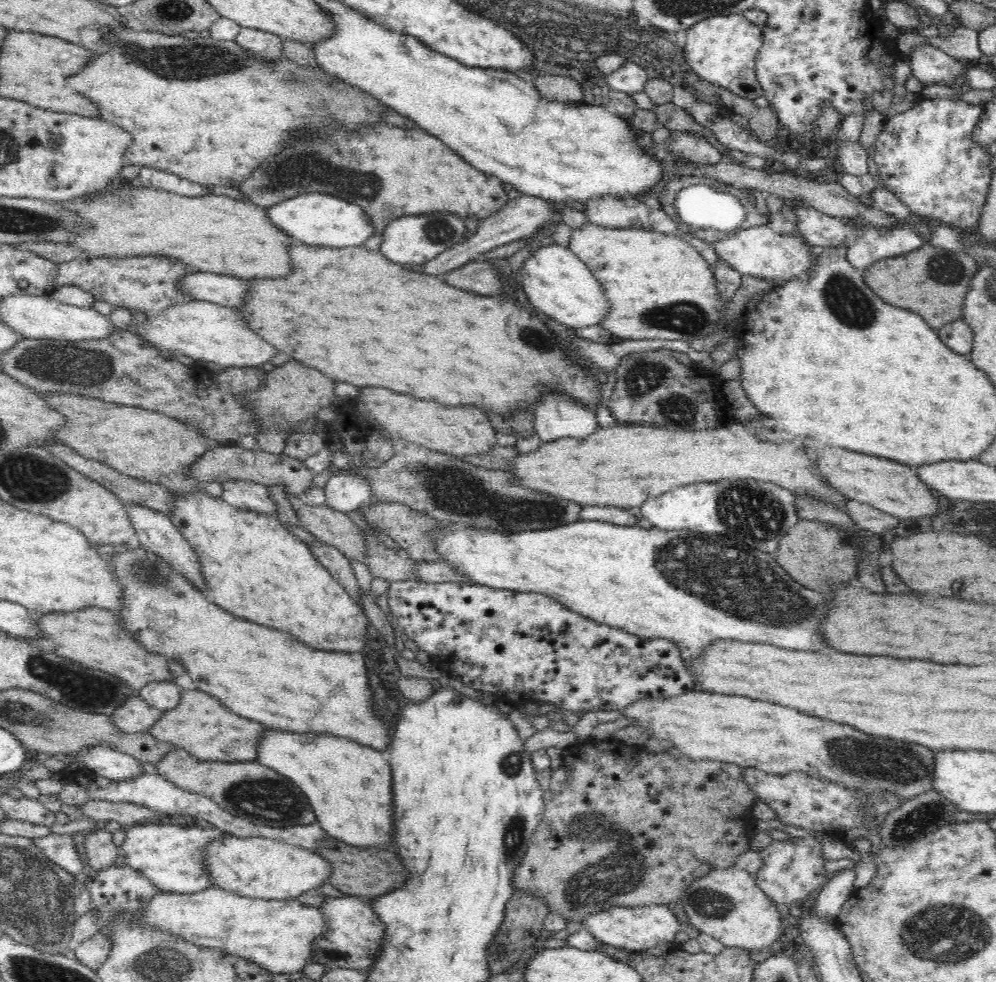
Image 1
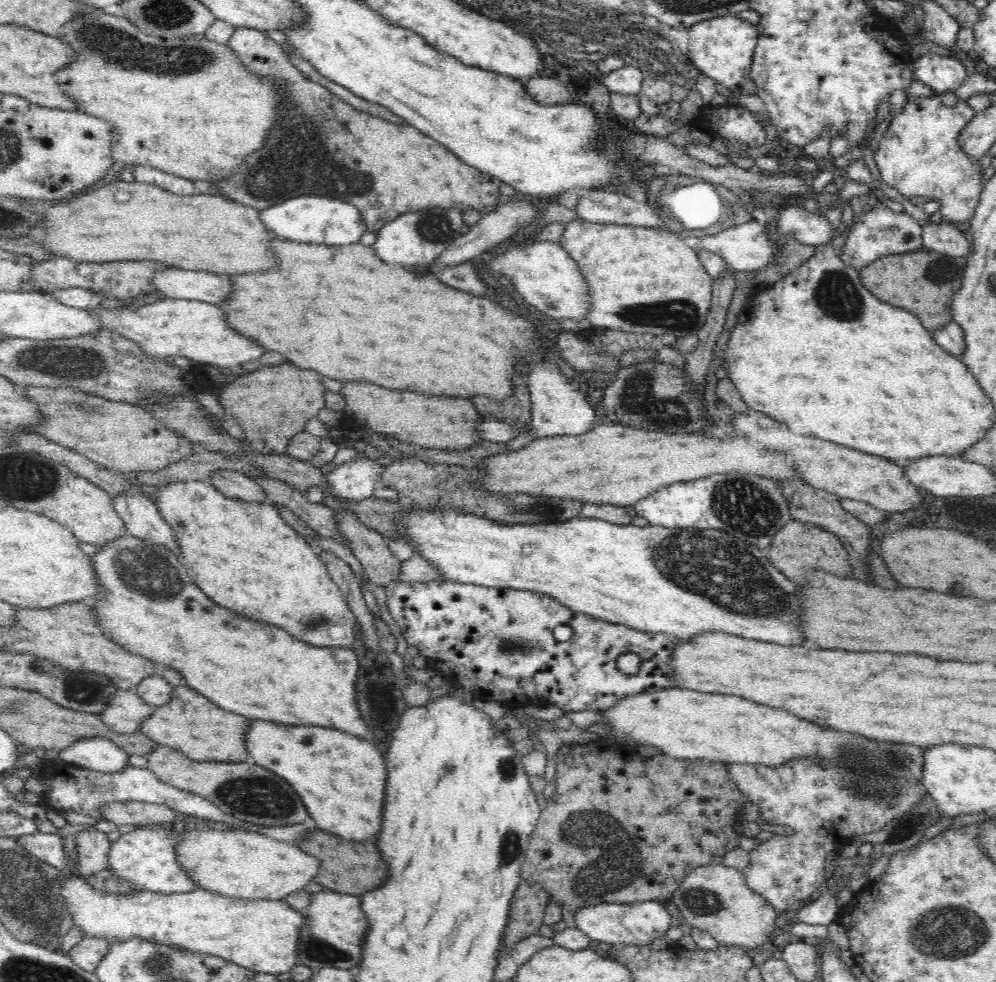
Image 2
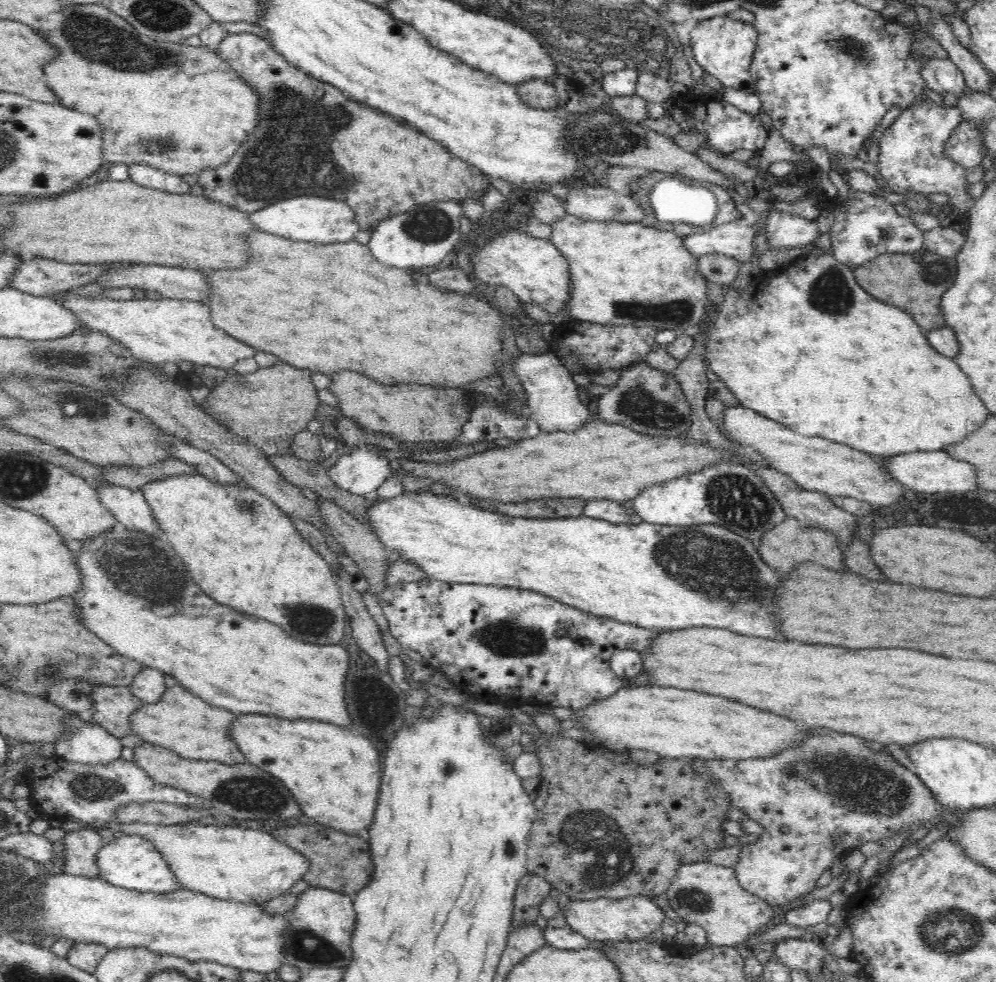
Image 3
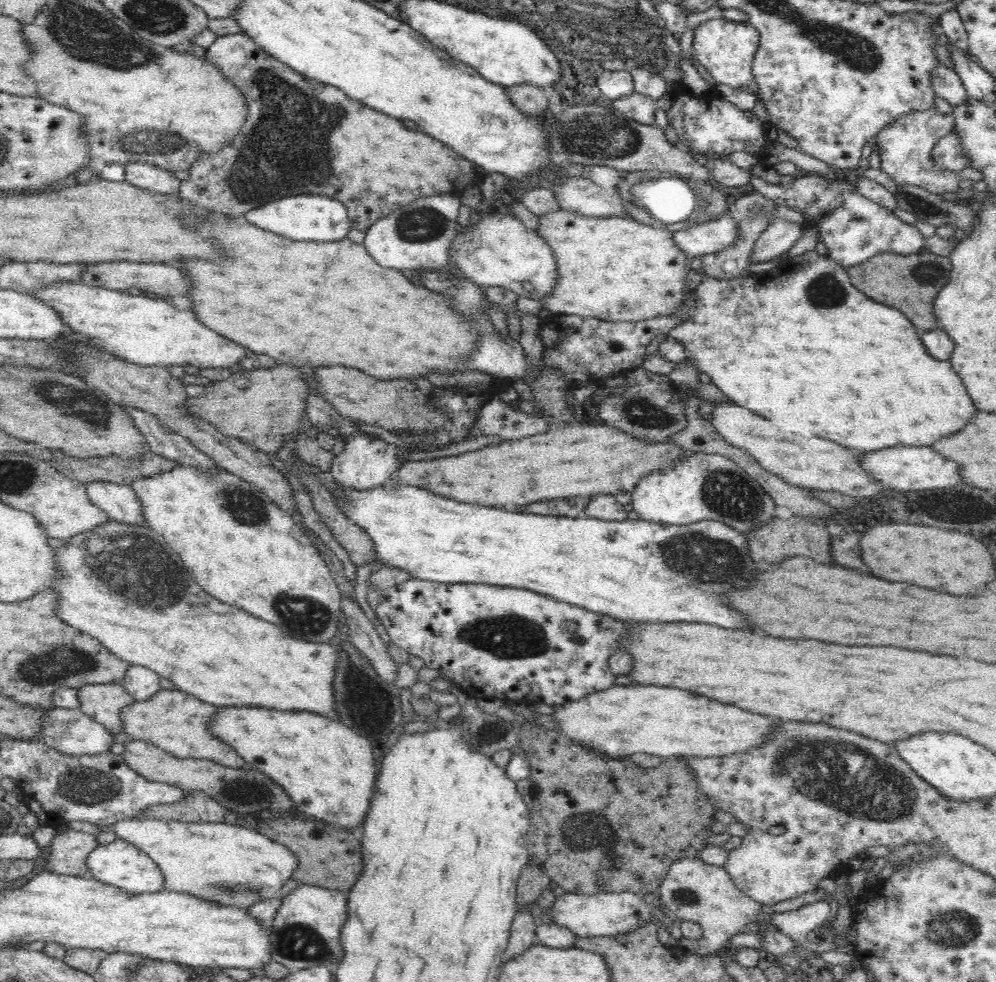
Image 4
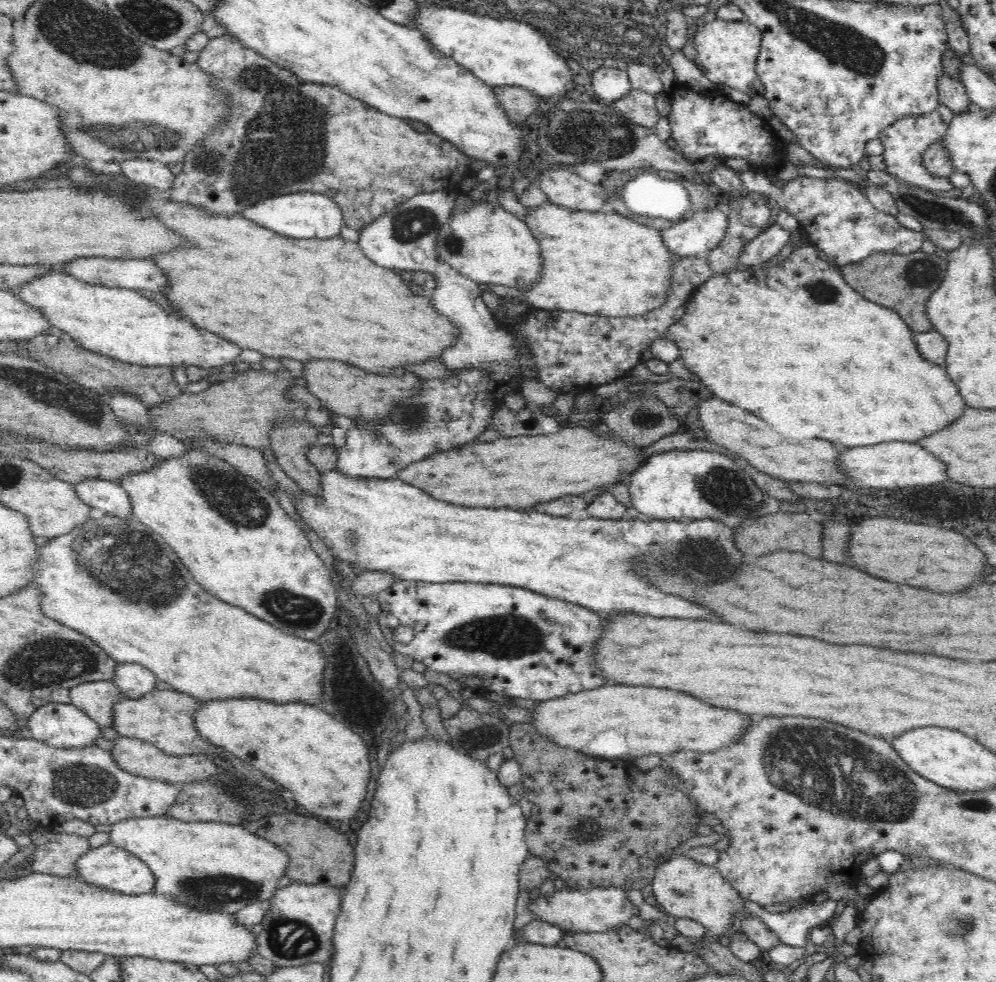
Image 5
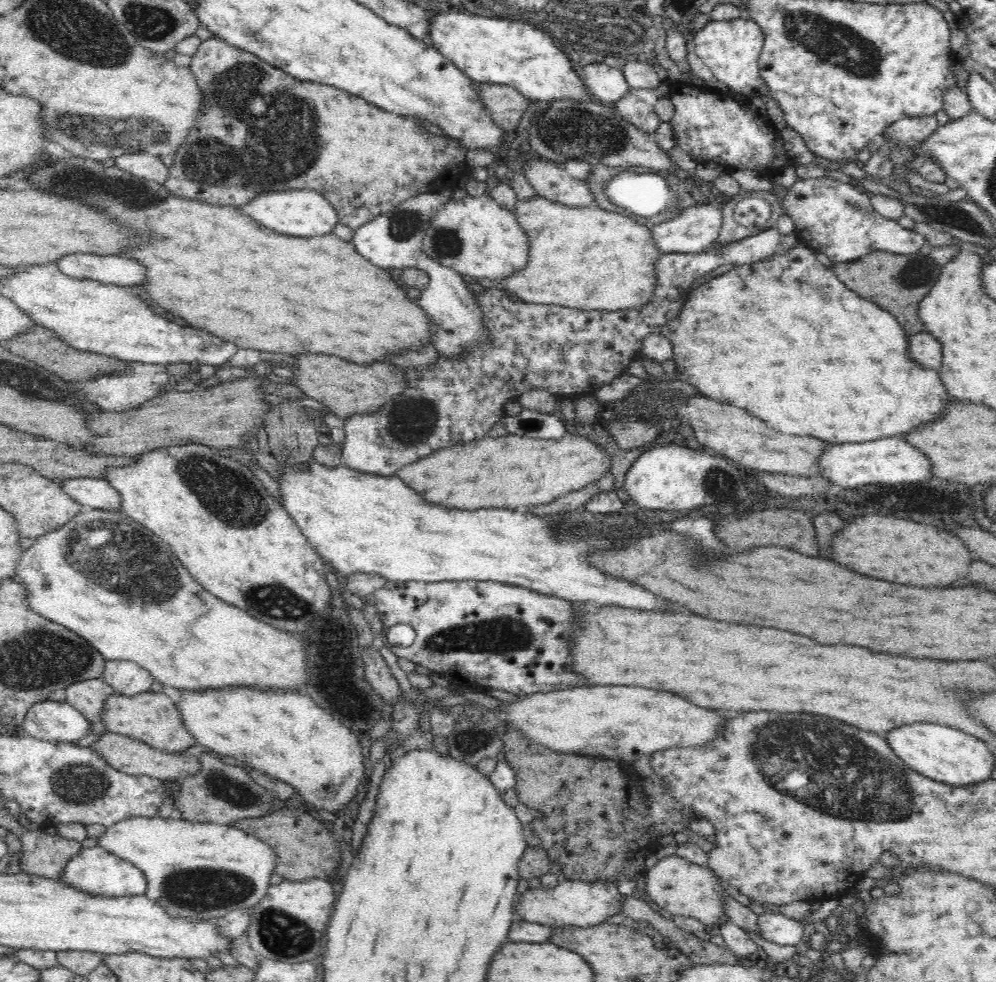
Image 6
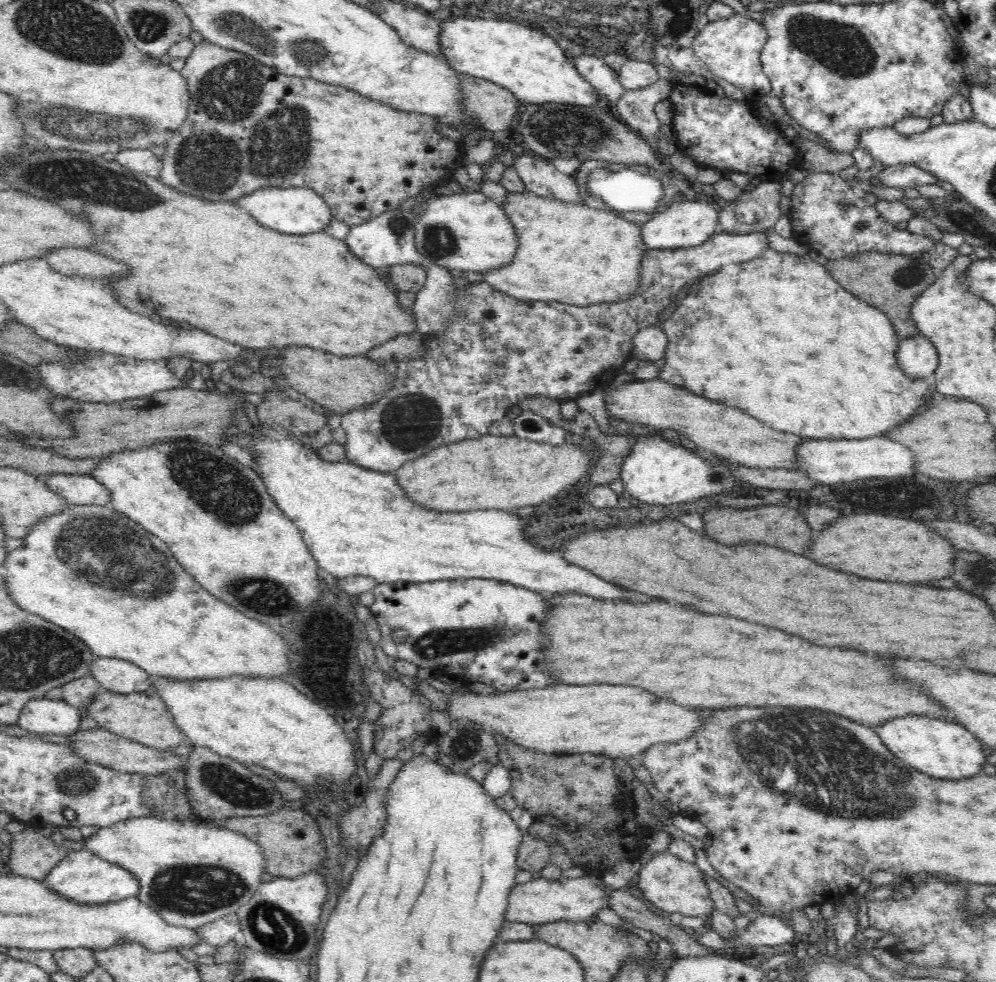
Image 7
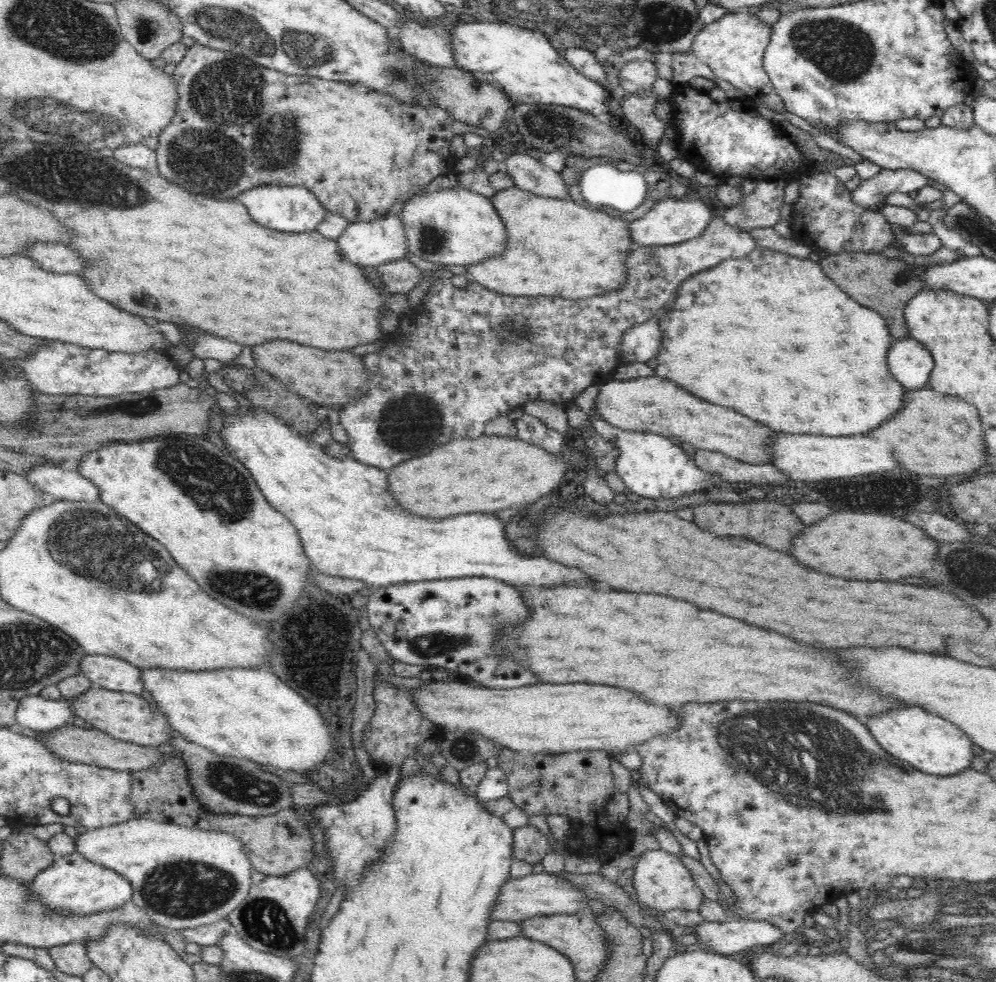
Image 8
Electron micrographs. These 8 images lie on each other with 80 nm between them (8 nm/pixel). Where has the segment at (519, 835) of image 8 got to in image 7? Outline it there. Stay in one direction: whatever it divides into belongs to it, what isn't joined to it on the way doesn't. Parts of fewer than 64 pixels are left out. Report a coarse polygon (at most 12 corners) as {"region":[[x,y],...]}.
{"region":[[522,832],[517,866],[541,870],[550,860],[543,838]]}

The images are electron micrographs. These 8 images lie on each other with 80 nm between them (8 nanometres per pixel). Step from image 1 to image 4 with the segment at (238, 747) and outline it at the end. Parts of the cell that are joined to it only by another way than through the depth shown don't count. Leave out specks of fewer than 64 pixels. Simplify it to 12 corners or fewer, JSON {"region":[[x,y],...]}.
{"region":[[176,686],[122,710],[124,732],[180,758],[250,769],[220,707]]}

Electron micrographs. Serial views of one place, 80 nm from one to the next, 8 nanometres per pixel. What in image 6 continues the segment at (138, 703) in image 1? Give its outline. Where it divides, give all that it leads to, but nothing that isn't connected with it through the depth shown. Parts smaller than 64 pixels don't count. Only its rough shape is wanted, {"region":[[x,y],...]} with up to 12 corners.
{"region":[[104,679],[68,686],[65,700],[88,720],[102,722],[116,692]]}

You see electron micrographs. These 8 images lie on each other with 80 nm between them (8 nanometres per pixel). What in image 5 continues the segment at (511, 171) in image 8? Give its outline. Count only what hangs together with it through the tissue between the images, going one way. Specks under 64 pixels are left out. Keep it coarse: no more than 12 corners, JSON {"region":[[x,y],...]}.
{"region":[[567,168],[544,170],[536,185],[550,202],[614,213],[608,192]]}

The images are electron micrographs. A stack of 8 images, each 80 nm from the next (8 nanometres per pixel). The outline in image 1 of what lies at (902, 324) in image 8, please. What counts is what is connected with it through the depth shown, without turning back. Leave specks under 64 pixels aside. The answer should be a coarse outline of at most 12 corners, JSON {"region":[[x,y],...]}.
{"region":[[925,243],[874,262],[866,284],[940,330],[980,265]]}

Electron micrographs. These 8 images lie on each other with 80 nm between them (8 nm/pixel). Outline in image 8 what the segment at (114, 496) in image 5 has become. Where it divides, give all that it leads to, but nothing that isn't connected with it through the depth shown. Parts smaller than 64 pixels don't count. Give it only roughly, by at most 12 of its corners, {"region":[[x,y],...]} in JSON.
{"region":[[58,462],[34,464],[23,475],[52,499],[101,500],[101,491]]}

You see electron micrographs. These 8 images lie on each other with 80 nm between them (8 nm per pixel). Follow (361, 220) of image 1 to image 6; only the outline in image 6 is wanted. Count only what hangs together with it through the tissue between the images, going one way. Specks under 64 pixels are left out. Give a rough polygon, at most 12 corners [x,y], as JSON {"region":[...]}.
{"region":[[322,193],[261,194],[240,208],[275,233],[321,237],[338,224]]}

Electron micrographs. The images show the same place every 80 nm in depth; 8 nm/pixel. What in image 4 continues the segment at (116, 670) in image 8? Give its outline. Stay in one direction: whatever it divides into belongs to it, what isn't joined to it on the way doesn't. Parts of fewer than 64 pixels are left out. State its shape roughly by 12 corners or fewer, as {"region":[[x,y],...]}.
{"region":[[133,665],[120,684],[137,701],[162,690],[158,672]]}

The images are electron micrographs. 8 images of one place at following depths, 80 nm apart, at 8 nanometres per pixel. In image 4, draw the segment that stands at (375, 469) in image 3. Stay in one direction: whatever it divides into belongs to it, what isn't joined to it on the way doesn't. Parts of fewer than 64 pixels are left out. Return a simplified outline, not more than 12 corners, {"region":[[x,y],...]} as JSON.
{"region":[[354,432],[328,474],[347,490],[377,489],[396,475],[396,448]]}

